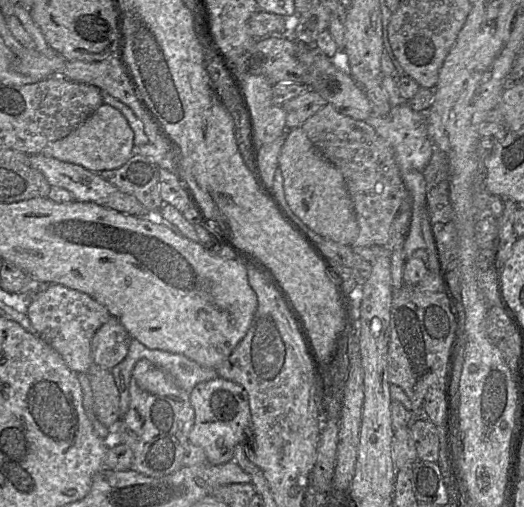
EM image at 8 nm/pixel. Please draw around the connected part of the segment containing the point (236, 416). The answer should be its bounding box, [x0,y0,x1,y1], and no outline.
[188,377,253,465]

